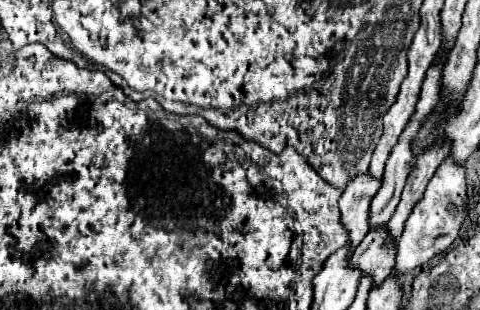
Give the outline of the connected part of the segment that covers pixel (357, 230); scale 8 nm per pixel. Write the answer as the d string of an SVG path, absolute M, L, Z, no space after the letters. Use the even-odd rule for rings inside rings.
M361 174L349 182L345 188L341 200L339 200L339 212L341 212L341 224L347 228L351 252L361 244L363 236L369 232L367 220L369 220L369 204L379 190L381 180Z

